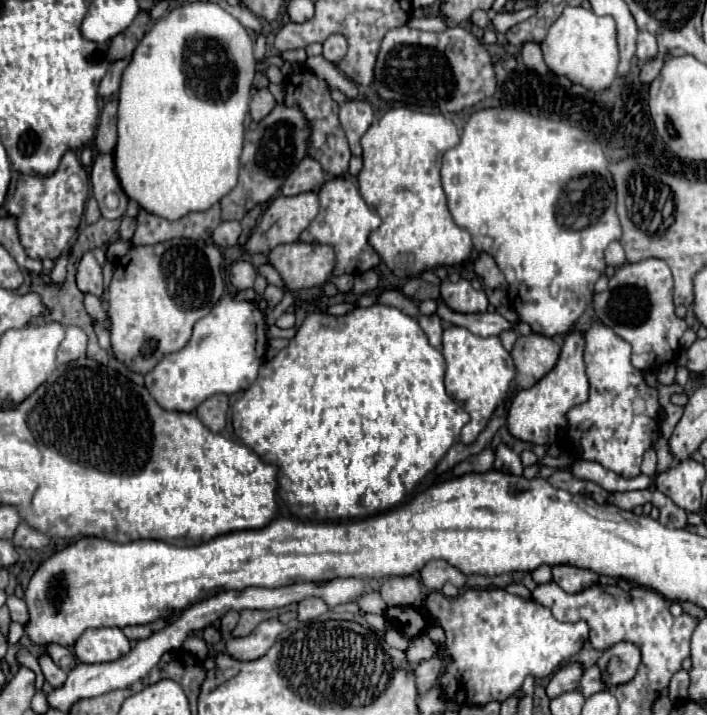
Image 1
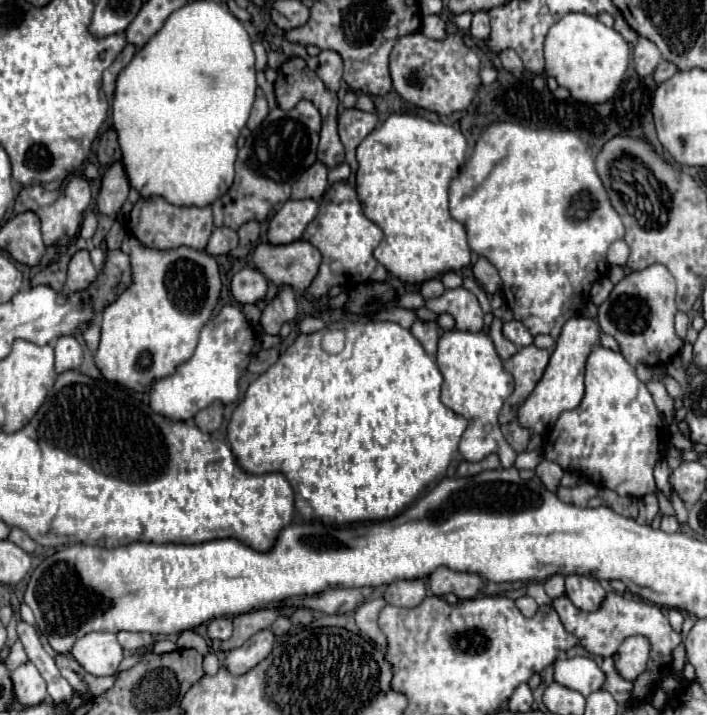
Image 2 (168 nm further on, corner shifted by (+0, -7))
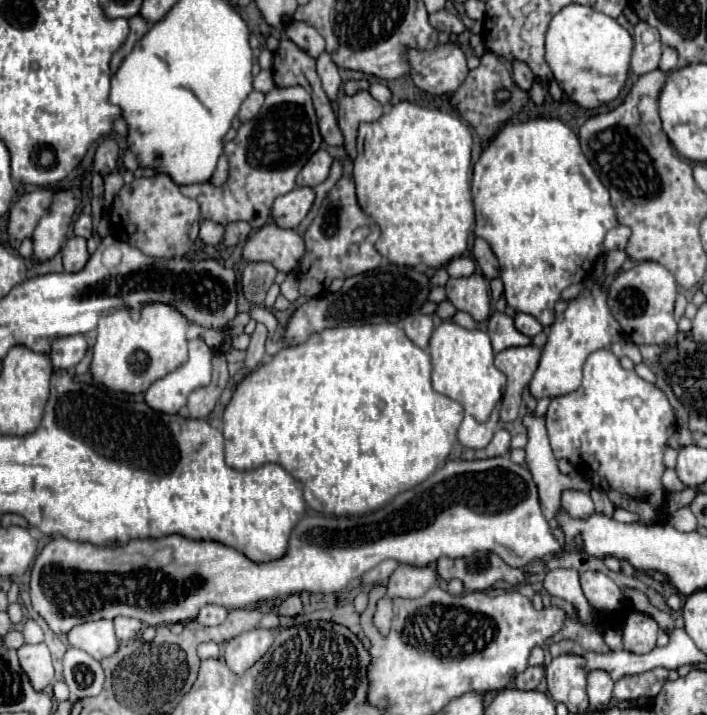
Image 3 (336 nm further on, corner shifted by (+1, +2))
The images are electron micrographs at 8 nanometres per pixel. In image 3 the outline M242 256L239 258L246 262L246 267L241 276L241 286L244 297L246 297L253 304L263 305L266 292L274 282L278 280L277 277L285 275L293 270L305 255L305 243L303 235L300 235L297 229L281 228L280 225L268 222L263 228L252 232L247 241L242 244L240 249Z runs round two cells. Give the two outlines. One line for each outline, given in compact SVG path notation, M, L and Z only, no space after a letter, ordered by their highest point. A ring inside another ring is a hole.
M268 222L263 228L252 232L240 249L239 258L246 263L269 262L285 275L293 270L305 255L303 235L297 229L281 228Z
M269 262L246 263L241 276L244 297L253 304L263 305L266 292L278 280L276 276L280 276L279 270Z

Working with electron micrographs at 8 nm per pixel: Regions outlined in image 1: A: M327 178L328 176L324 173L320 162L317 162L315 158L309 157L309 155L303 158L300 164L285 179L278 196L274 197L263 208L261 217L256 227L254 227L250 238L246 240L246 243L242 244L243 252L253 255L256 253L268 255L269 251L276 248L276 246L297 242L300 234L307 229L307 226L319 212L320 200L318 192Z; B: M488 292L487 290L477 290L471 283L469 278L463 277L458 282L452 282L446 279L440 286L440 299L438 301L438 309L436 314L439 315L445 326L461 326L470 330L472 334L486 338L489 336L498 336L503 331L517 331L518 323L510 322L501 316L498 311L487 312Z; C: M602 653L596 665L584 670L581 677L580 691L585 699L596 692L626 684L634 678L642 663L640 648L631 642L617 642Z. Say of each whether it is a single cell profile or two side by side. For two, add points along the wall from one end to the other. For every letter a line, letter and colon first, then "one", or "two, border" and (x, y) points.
A: two, border (317, 193), (314, 191), (303, 191), (295, 195), (279, 194)
B: two, border (439, 300), (460, 313), (485, 311)
C: two, border (596, 665), (600, 670), (602, 679), (611, 689)

